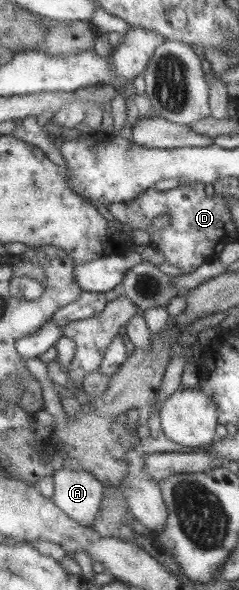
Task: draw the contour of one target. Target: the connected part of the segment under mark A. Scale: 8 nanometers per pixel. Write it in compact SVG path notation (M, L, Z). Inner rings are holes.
M58 469L52 476L54 504L79 525L91 527L103 503L103 483L84 469Z

